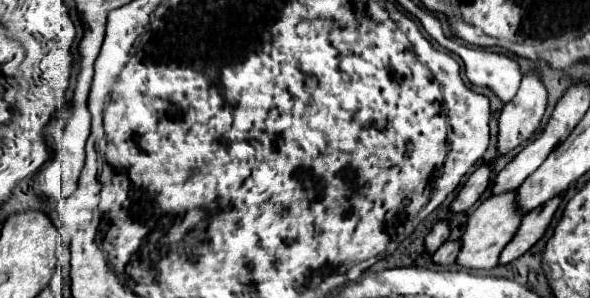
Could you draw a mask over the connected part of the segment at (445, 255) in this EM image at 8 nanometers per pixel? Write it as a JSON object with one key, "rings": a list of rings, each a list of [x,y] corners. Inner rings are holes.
{"rings":[[[445,241],[435,253],[433,253],[433,261],[439,265],[451,265],[455,263],[457,255],[459,255],[461,243],[459,241]]]}

